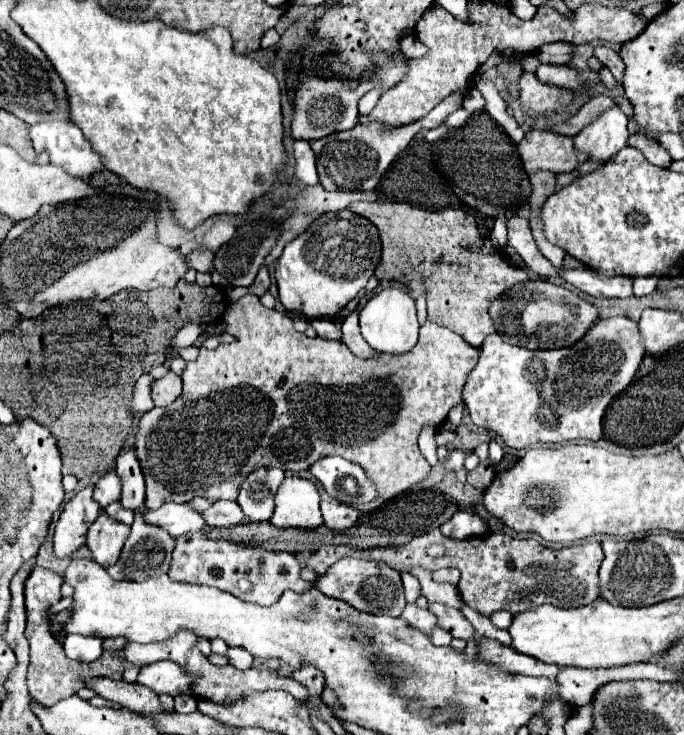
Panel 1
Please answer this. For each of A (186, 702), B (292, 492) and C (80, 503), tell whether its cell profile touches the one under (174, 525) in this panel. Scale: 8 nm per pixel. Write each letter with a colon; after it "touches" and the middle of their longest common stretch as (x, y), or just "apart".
A: apart
B: apart
C: apart

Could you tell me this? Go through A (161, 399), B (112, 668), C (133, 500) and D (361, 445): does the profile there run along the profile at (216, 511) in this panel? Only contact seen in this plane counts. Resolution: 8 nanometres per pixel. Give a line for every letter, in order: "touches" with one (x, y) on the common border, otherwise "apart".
A: apart
B: apart
C: apart
D: touches (226, 500)

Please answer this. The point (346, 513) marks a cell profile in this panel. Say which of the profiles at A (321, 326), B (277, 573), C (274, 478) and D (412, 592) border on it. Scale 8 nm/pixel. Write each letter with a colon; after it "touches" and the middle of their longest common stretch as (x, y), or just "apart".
A: apart
B: apart
C: apart
D: apart

